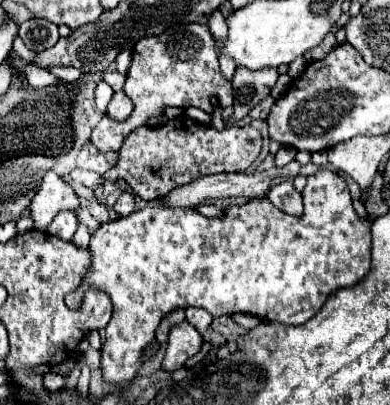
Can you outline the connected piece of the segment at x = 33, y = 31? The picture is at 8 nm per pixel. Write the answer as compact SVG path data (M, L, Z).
M27 20L19 26L19 36L29 50L41 52L51 48L59 40L59 30L47 20Z

